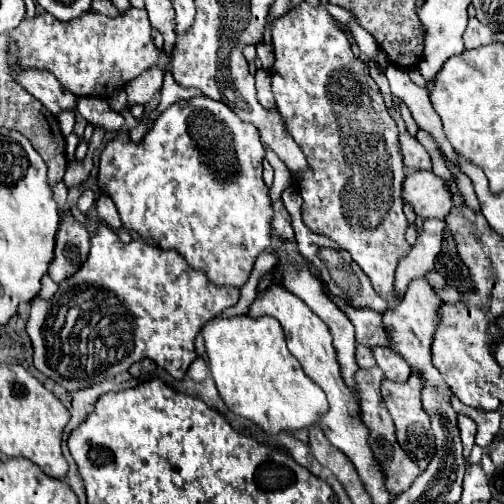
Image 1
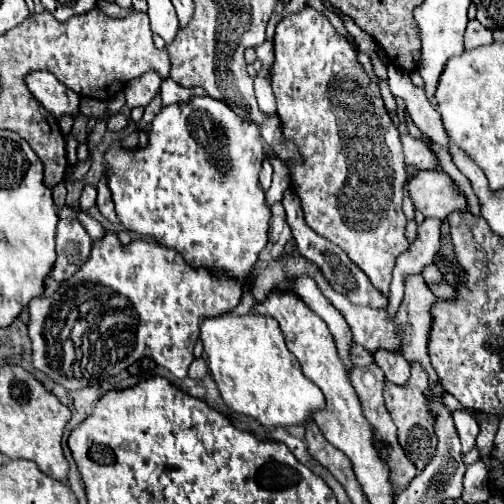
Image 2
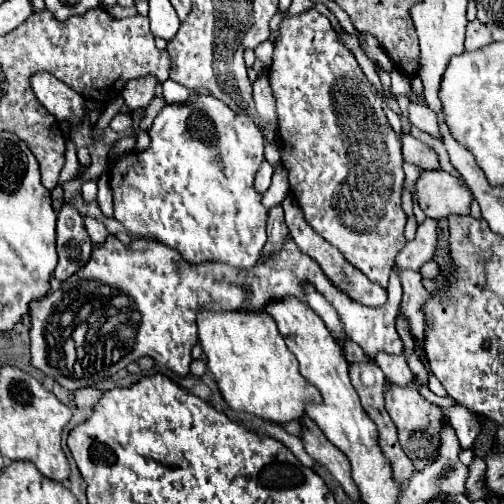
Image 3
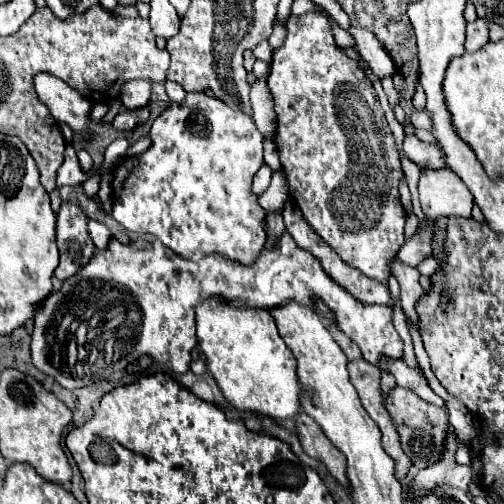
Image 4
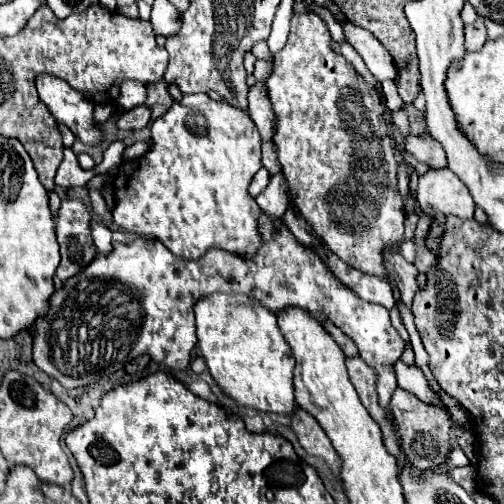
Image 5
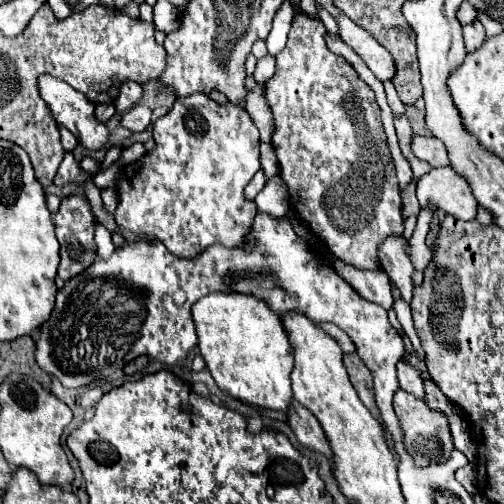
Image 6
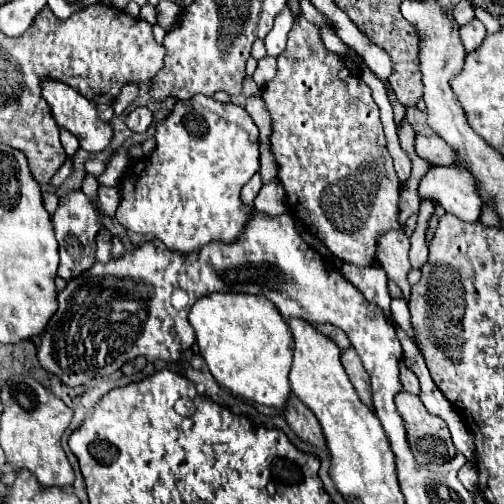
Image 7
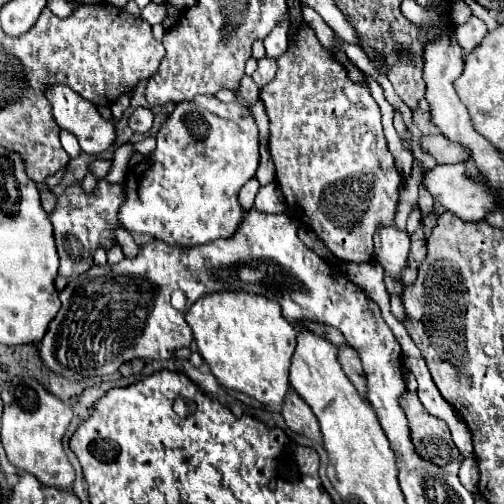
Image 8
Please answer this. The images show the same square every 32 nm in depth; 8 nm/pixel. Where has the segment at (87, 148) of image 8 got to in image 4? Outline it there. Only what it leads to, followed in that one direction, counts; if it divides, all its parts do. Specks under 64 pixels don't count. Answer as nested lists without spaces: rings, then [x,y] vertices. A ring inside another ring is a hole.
[[[36,74],[34,88],[40,102],[50,110],[56,122],[68,124],[74,132],[86,132],[86,122],[92,106],[80,92],[50,74]]]

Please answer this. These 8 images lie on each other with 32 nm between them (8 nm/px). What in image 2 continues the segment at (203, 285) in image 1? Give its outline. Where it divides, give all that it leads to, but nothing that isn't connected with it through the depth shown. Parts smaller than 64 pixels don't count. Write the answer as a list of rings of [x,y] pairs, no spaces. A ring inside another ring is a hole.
[[[106,230],[102,238],[92,242],[90,258],[86,260],[86,264],[72,278],[64,280],[60,284],[60,288],[50,298],[34,298],[30,302],[28,334],[30,334],[30,340],[32,340],[32,364],[34,364],[36,370],[44,372],[54,382],[62,384],[66,390],[80,390],[80,388],[92,386],[96,382],[108,380],[110,376],[114,378],[116,374],[126,370],[130,364],[138,362],[140,358],[152,358],[158,366],[164,366],[168,372],[172,372],[172,376],[186,378],[188,366],[194,360],[194,342],[198,338],[200,322],[204,322],[204,318],[212,318],[212,316],[218,316],[218,314],[224,314],[224,312],[232,310],[240,302],[240,296],[242,296],[242,284],[236,284],[234,280],[228,280],[226,276],[220,276],[216,280],[216,278],[212,278],[210,272],[204,272],[204,268],[198,268],[198,270],[196,268],[188,268],[188,264],[184,264],[184,258],[178,252],[172,252],[168,248],[160,248],[160,244],[152,244],[150,240],[132,240],[128,246],[124,246],[114,232]]]

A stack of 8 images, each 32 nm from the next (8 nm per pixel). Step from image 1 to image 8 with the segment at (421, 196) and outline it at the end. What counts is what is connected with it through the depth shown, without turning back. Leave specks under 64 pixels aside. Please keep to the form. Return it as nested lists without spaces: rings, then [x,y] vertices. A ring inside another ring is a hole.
[[[468,162],[450,164],[450,166],[436,166],[424,176],[424,190],[432,194],[436,202],[440,202],[446,210],[454,212],[458,218],[466,222],[480,222],[486,212],[498,210],[496,204],[492,204],[492,196],[484,196],[484,188],[480,188],[480,176],[476,176],[476,168]]]

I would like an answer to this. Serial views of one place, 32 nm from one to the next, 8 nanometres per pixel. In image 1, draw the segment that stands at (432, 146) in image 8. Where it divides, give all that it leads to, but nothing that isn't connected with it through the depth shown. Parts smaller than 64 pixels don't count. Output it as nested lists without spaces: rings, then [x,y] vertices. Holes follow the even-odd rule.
[[[404,132],[398,136],[398,142],[400,142],[400,154],[402,154],[404,168],[408,170],[430,170],[432,168],[428,152],[424,150],[420,142],[416,142],[414,136]]]

